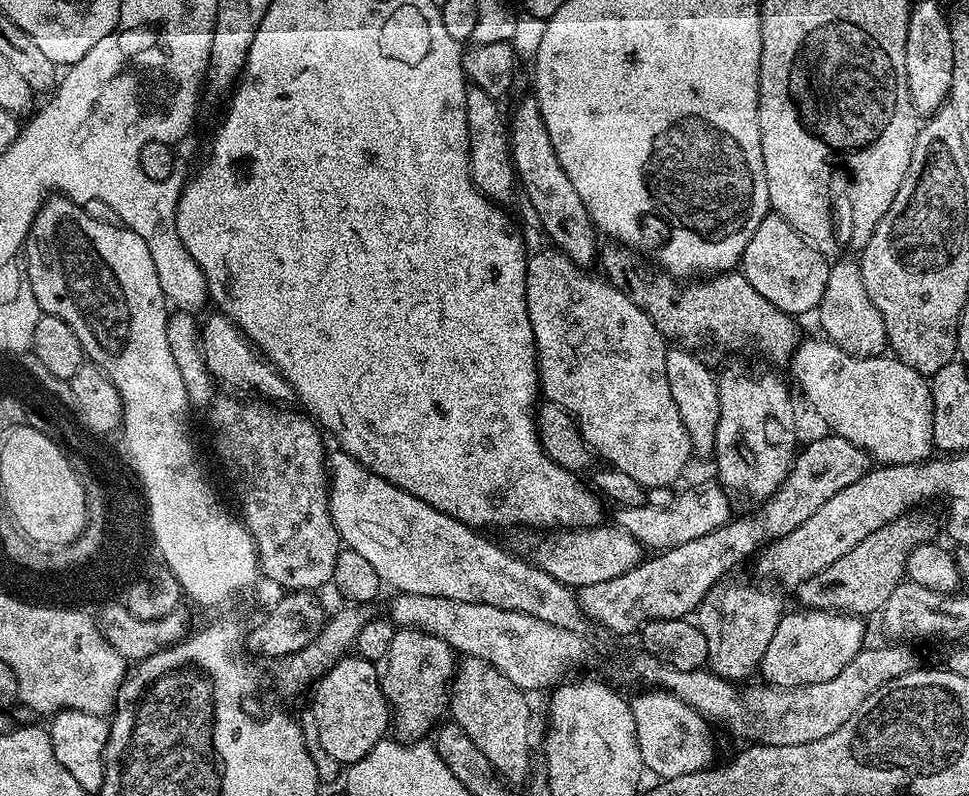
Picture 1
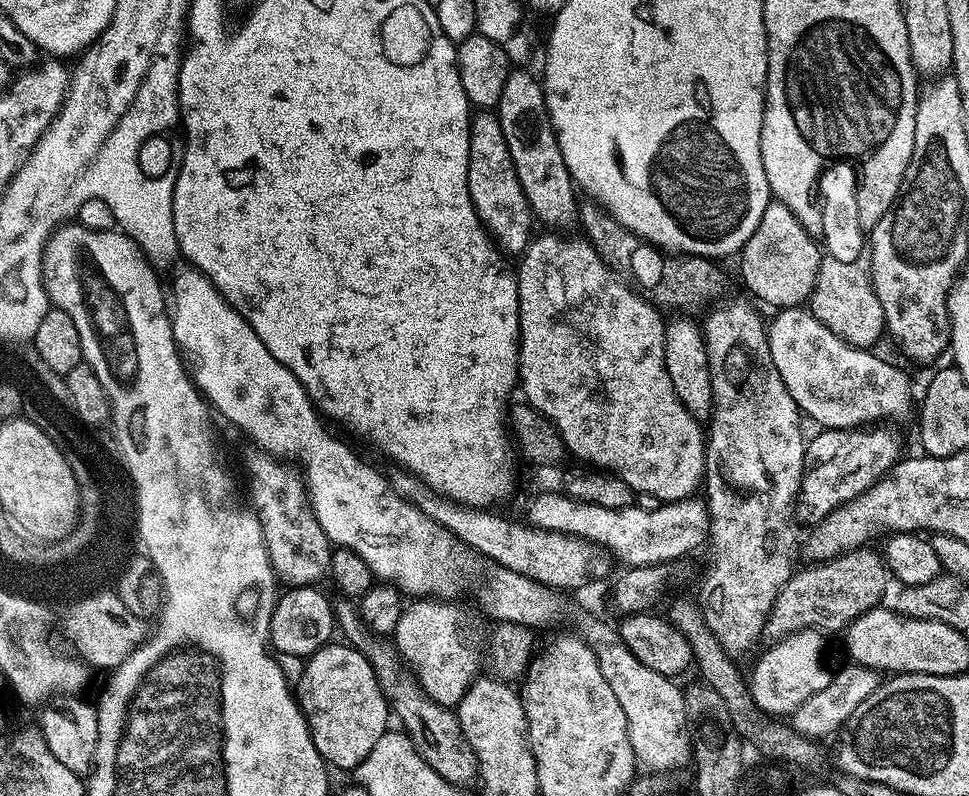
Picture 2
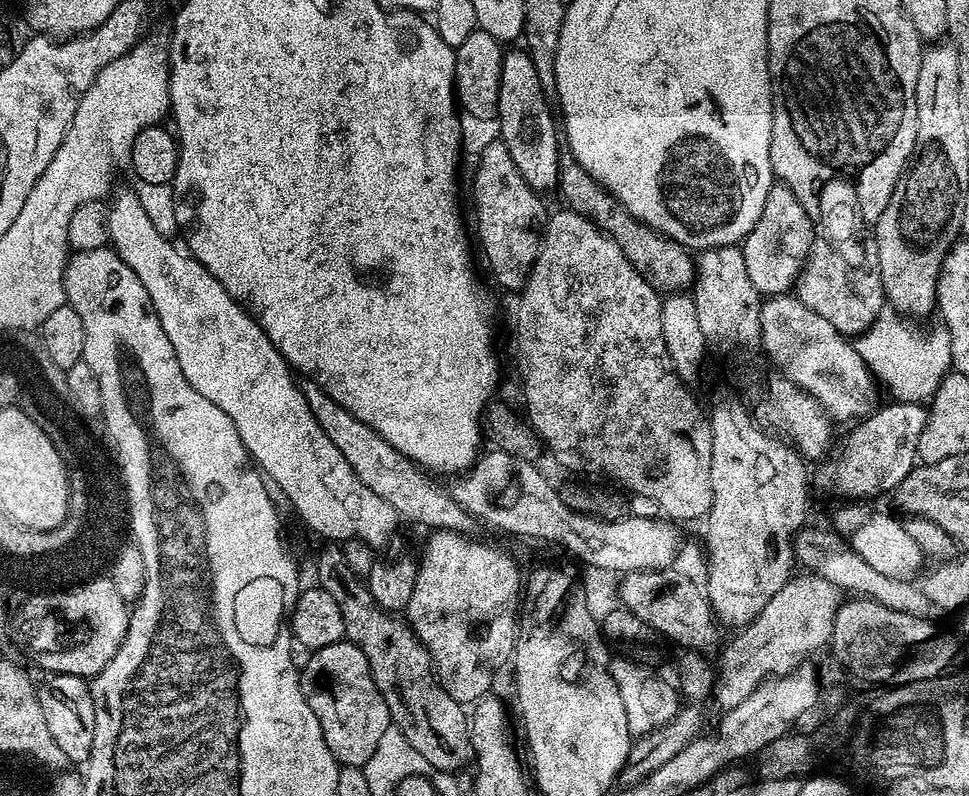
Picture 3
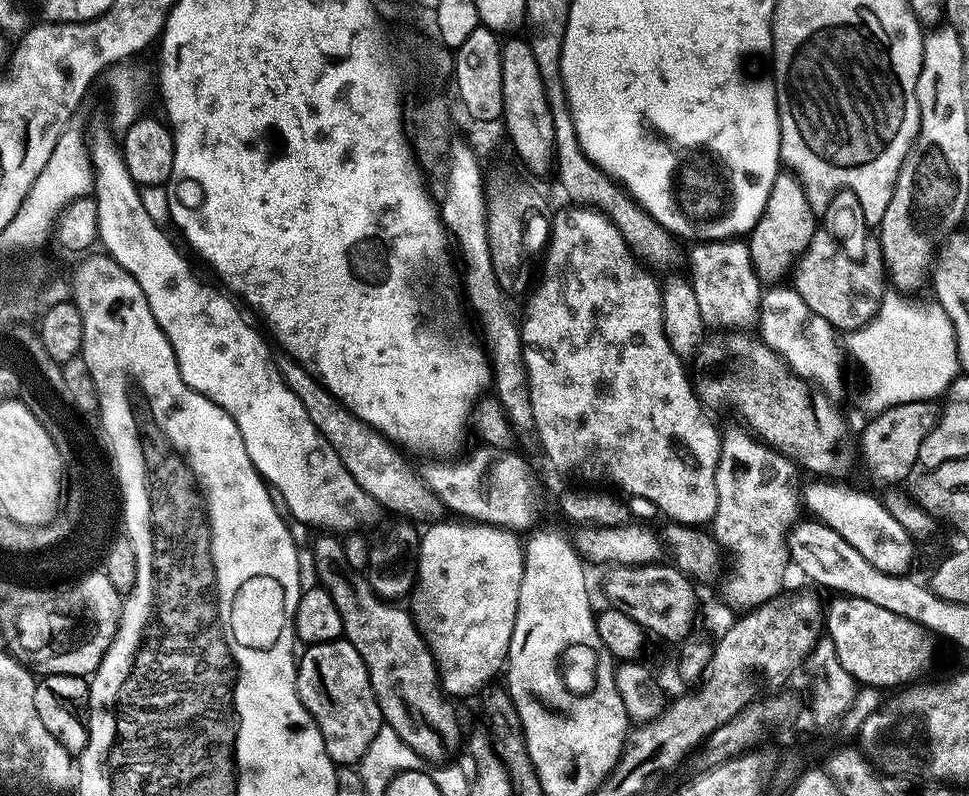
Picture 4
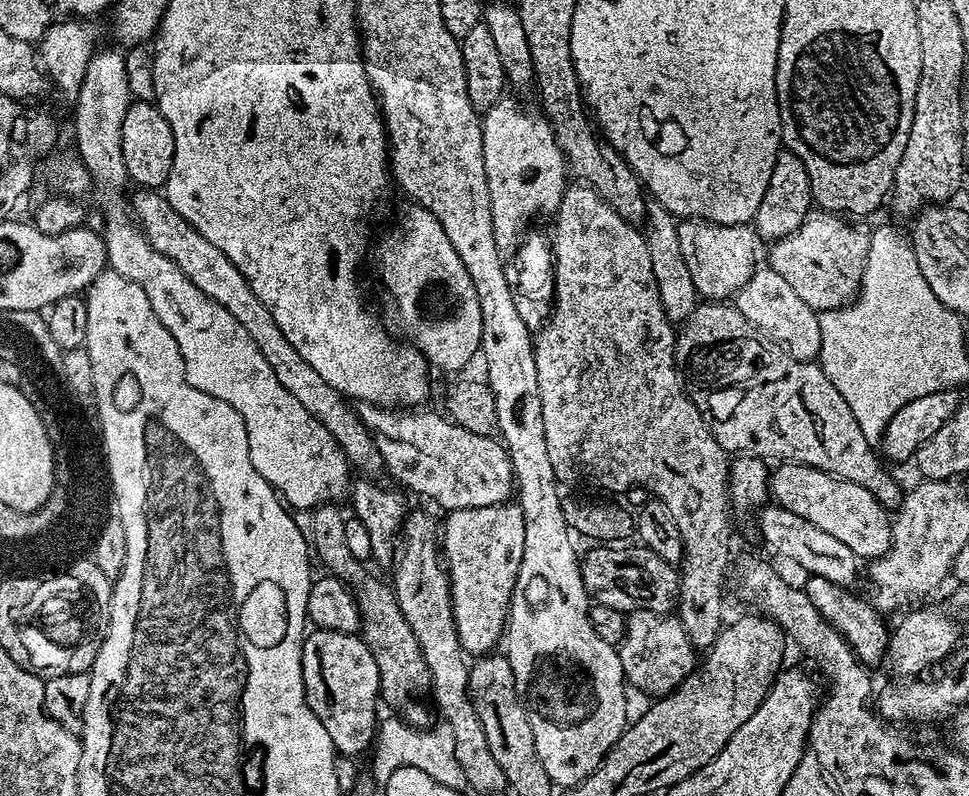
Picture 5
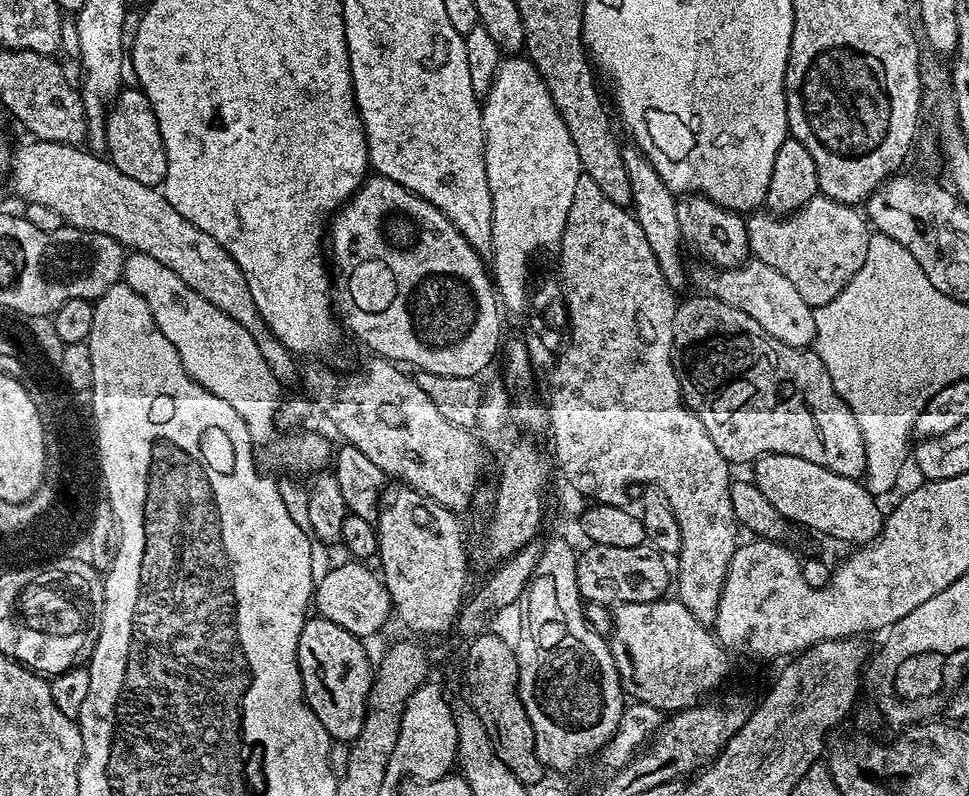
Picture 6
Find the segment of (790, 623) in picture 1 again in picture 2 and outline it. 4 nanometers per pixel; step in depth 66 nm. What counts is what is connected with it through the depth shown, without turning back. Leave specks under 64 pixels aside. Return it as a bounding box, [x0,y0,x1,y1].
[750,628,834,718]

